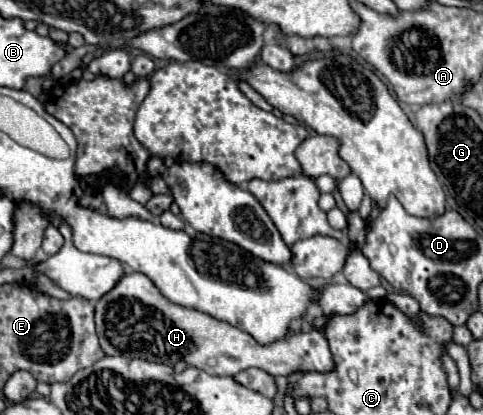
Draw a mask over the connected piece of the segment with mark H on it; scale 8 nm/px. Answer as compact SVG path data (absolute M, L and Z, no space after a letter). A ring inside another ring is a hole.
M125 273L117 285L95 303L95 331L105 355L123 355L167 365L185 359L189 365L211 375L237 375L249 367L259 367L277 377L293 371L329 371L333 363L327 339L323 339L323 333L317 329L309 333L293 331L287 339L265 347L225 321L171 303L143 273Z

